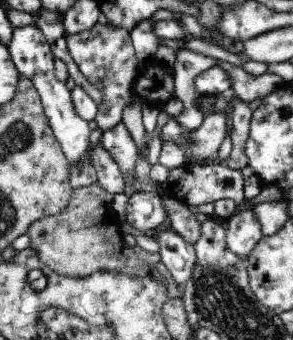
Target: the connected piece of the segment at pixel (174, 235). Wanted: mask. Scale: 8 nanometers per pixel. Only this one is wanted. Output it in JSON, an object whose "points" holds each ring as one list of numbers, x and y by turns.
{"points":[[174,230,159,233,157,243,164,266,180,287,185,286,196,267,195,247]]}

